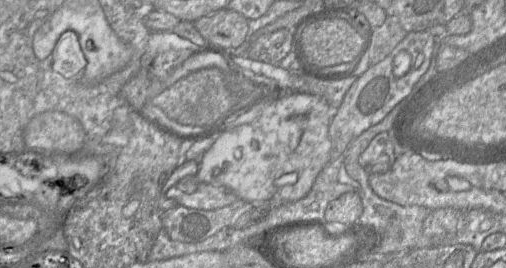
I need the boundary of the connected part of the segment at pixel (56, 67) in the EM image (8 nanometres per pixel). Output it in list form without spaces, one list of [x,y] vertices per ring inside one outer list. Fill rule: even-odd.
[[[66,31],[50,49],[51,68],[63,77],[72,77],[86,65],[79,37],[73,31]]]

